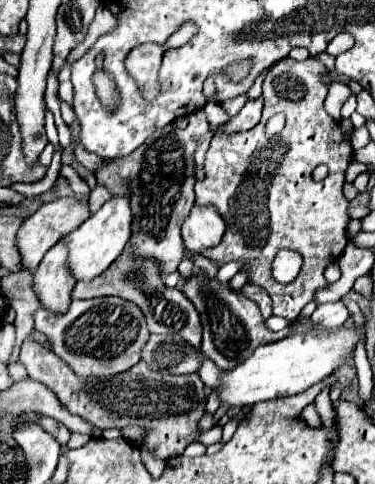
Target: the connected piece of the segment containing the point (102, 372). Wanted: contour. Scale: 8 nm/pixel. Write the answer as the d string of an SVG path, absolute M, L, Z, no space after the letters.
M120 297L74 299L64 315L38 309L34 313L34 329L50 337L54 353L70 365L78 377L110 379L128 371L140 361L140 351L150 337L142 311Z

